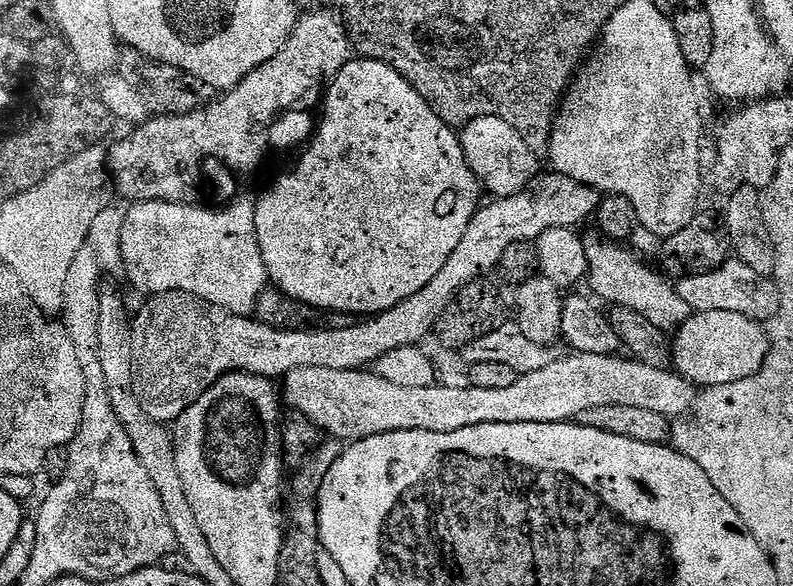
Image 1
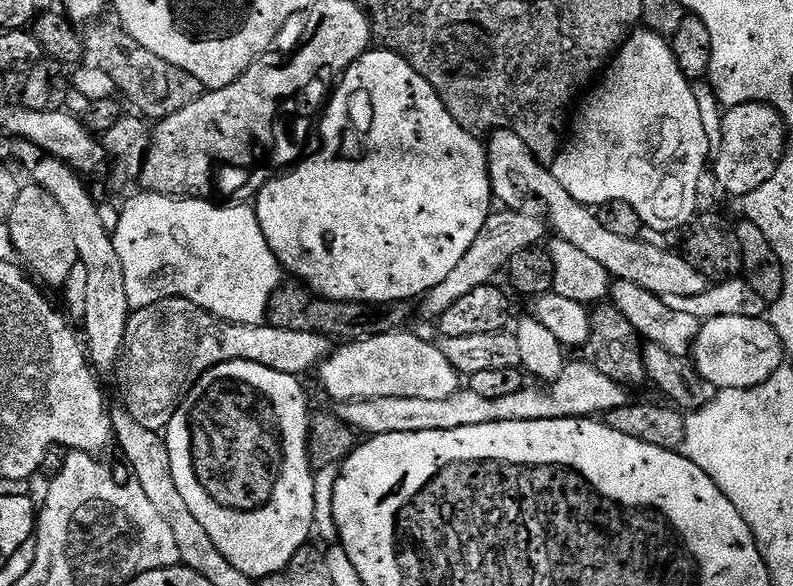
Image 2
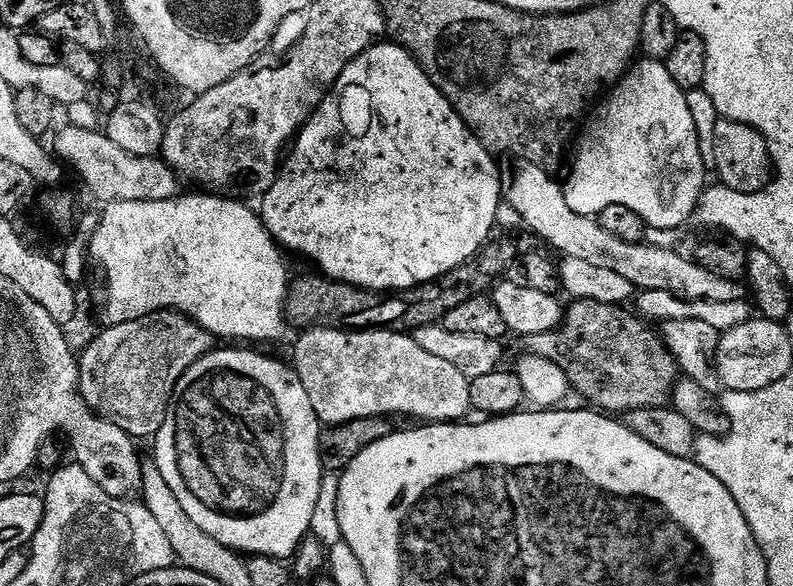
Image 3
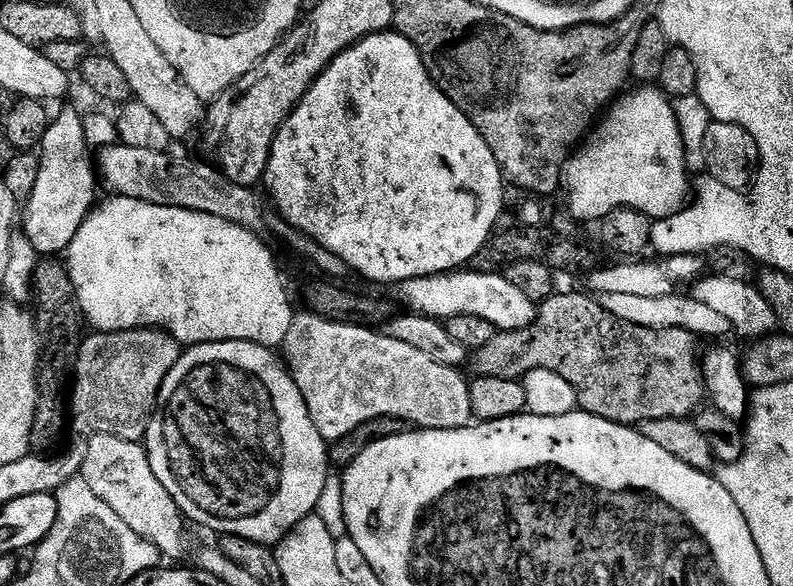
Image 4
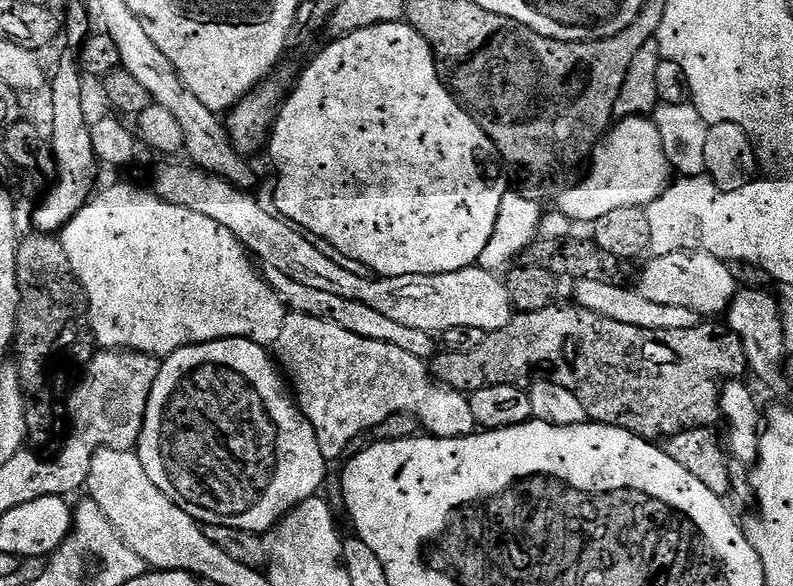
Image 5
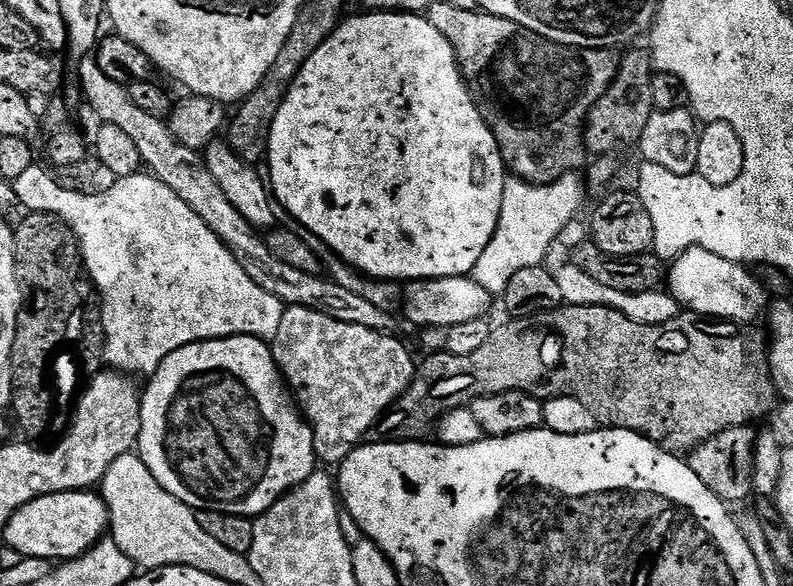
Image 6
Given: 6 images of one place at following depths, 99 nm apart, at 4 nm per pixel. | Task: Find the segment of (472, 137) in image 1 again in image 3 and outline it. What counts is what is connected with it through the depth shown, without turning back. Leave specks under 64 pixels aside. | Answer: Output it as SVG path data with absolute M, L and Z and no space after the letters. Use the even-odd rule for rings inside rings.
M523 162L515 165L512 185L507 185L506 198L521 214L522 225L533 237L545 240L552 248L560 251L561 257L579 258L614 274L622 274L636 290L666 290L683 300L705 300L706 302L734 302L745 299L743 283L727 280L718 274L710 274L695 259L679 256L672 248L659 248L645 242L631 244L614 238L614 234L602 230L599 219L574 214L566 203L561 181L553 173L542 170L533 164ZM529 228L529 229L528 229Z

